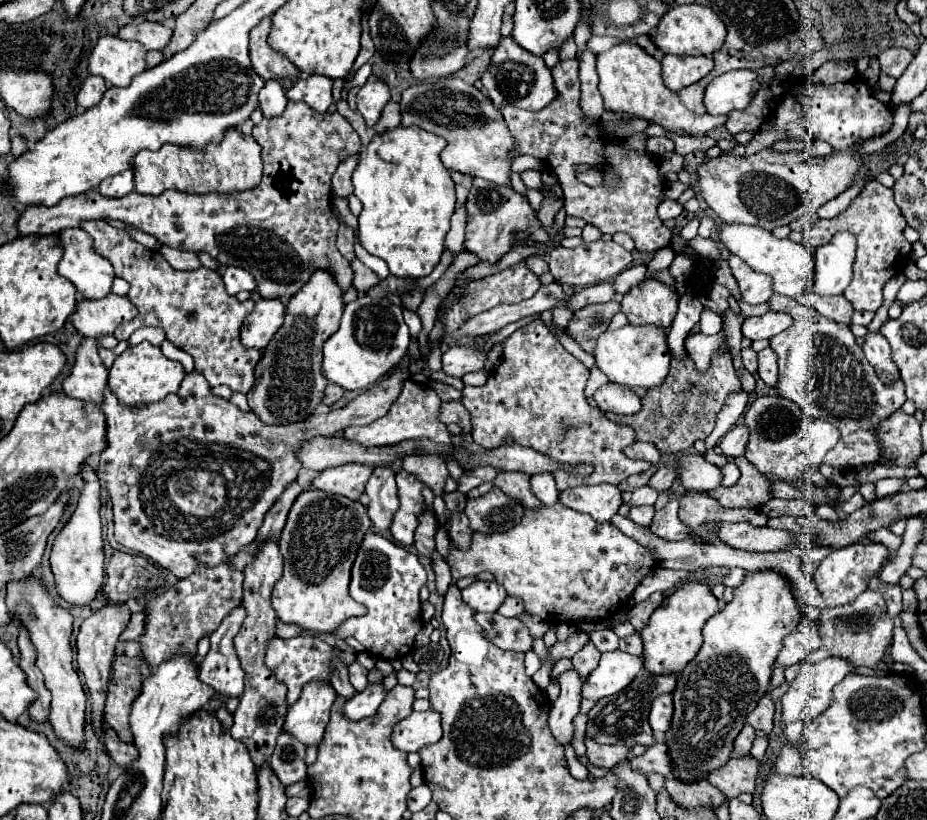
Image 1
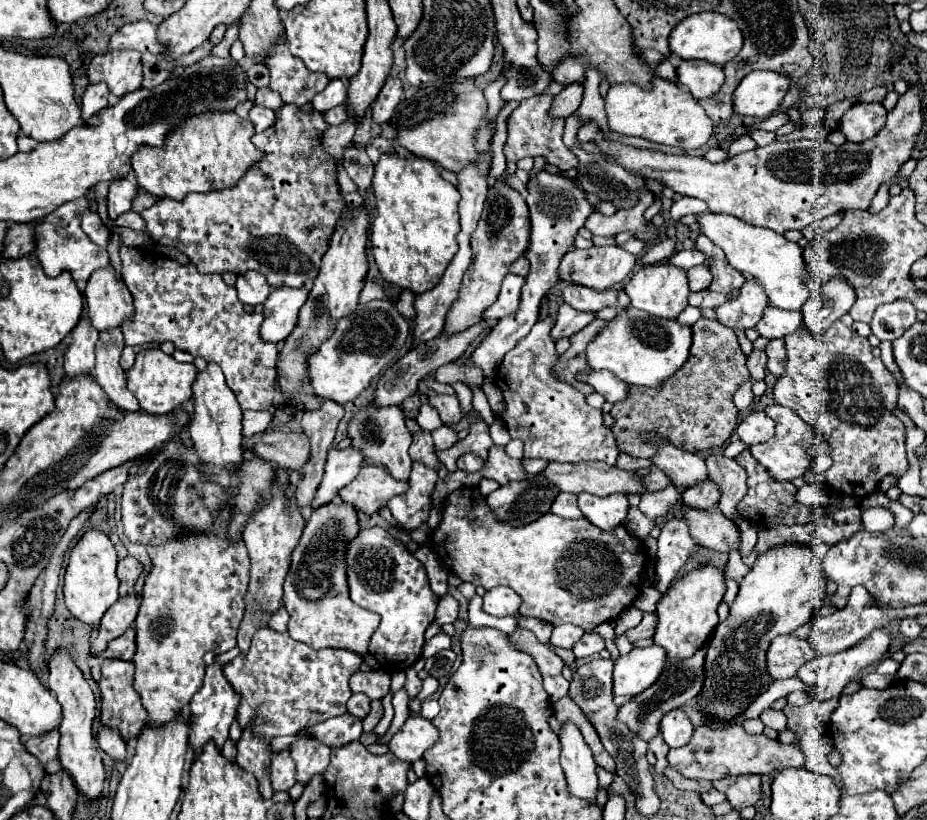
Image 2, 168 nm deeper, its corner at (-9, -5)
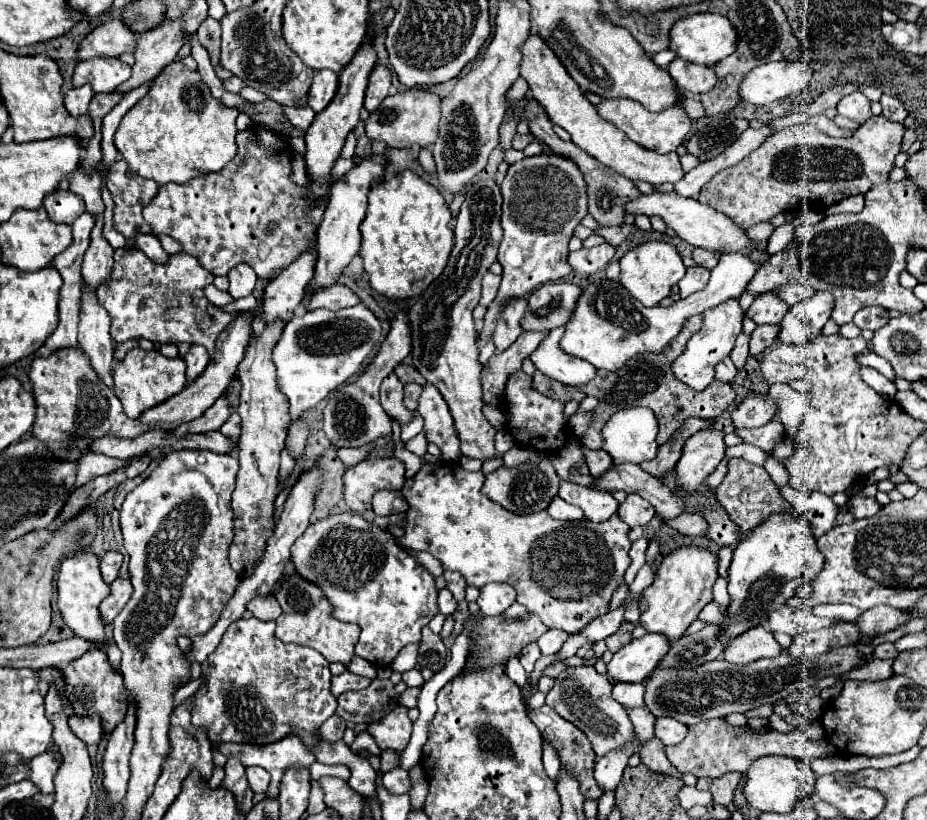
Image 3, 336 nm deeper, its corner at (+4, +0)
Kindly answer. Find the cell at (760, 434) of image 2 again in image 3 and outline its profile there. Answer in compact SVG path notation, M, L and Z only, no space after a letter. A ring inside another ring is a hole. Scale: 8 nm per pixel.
M747 394L743 402L733 410L731 418L735 428L759 428L773 420L775 410L777 406L769 394Z

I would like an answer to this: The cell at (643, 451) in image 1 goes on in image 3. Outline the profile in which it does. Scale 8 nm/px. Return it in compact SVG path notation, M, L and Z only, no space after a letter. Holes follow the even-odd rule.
M583 450L583 456L585 456L585 462L587 462L589 470L591 470L591 476L599 476L607 468L613 466L613 460L603 450Z

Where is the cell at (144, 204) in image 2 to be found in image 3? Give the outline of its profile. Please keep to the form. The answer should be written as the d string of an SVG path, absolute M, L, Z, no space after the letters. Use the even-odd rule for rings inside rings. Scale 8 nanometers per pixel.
M117 160L107 174L107 188L113 196L113 222L115 228L125 236L133 238L135 234L151 234L151 226L143 220L141 210L155 198L159 186L139 174L127 170L127 162Z

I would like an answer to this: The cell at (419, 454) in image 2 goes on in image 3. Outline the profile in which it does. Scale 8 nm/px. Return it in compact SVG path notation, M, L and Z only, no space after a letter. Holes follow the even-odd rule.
M389 374L381 382L381 406L389 416L397 418L401 426L413 418L413 412L403 404L403 384L395 374Z

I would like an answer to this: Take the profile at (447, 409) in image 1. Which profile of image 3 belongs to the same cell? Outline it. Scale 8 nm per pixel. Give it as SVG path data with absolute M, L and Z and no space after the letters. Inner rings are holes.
M405 384L403 390L405 390L405 398L403 398L405 406L409 410L417 410L417 400L419 400L419 394L421 394L421 386L419 384Z

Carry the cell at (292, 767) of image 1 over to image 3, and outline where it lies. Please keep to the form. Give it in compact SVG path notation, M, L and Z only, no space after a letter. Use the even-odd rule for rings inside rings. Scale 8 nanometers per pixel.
M249 766L249 768L245 768L245 776L247 776L247 782L249 782L253 792L263 792L263 794L267 792L267 788L269 788L269 774L263 768Z

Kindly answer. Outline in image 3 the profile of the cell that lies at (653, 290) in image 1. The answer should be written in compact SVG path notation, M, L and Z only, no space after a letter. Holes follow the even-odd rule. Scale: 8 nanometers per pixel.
M645 242L629 250L621 258L621 284L629 290L633 298L637 298L645 306L657 306L665 296L671 294L671 288L683 278L685 266L679 252L667 242Z

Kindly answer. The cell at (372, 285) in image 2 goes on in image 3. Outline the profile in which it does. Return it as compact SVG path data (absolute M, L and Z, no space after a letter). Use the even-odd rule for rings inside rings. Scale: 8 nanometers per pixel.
M333 284L333 286L327 286L323 290L317 290L315 294L309 294L303 300L303 306L307 312L311 308L313 310L317 310L317 308L343 310L343 308L351 308L355 304L359 304L359 298L347 286L341 286L341 284Z

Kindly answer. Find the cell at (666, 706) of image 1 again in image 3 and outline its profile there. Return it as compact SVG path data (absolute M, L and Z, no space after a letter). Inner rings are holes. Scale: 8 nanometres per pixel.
M659 718L655 724L655 736L665 744L679 744L685 736L687 736L687 726L683 726L681 722L673 720L673 718Z

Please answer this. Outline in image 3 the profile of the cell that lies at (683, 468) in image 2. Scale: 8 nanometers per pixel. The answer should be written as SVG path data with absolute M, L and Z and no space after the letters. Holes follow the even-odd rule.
M627 408L613 414L607 424L603 426L603 450L611 456L613 464L641 464L645 460L655 458L657 454L657 420L647 408Z

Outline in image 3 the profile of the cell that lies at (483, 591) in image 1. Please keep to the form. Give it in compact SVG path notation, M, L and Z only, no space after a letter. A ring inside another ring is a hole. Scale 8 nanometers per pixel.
M491 582L481 588L481 596L477 598L477 604L481 608L481 614L497 616L497 614L503 614L515 602L515 596L517 592L511 584Z

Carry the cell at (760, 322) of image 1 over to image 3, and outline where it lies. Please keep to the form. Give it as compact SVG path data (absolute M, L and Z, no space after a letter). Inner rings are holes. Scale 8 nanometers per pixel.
M767 292L753 300L747 316L757 324L779 324L787 310L789 306L775 292Z

